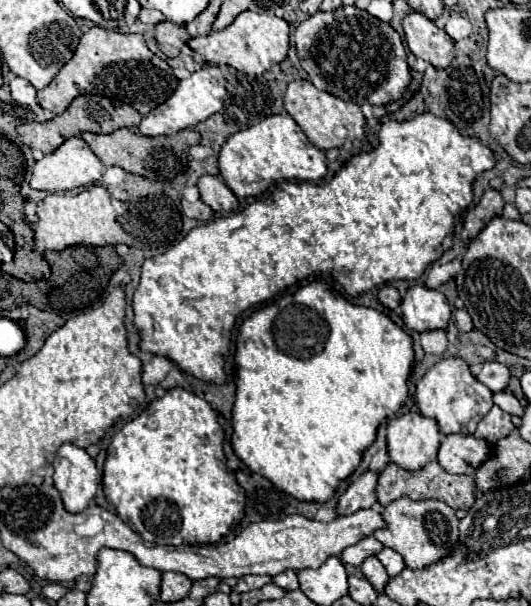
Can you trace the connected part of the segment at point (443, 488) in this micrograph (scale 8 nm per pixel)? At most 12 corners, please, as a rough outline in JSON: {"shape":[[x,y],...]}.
{"shape":[[393,462],[377,480],[377,502],[441,500],[453,510],[475,502],[473,478],[437,462],[417,472]]}

